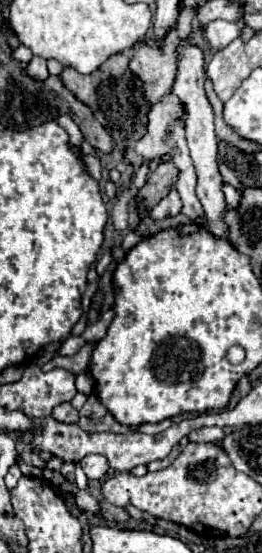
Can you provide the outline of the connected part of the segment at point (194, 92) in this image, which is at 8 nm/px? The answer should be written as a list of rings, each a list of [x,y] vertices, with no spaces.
[[[190,38],[180,40],[180,44],[178,44],[178,74],[176,74],[176,82],[174,82],[172,92],[184,102],[184,108],[188,112],[188,116],[186,116],[186,142],[188,142],[190,158],[194,162],[196,176],[198,176],[196,194],[206,210],[206,220],[208,220],[206,230],[218,238],[226,238],[228,226],[224,222],[224,210],[226,210],[226,202],[224,202],[224,194],[222,194],[224,182],[218,172],[218,138],[214,134],[214,110],[212,110],[212,106],[206,98],[206,90],[204,90],[204,82],[206,82],[204,66],[206,66],[204,50],[198,48]]]

